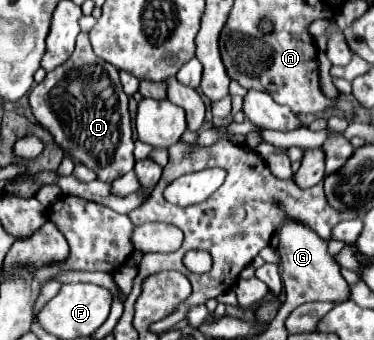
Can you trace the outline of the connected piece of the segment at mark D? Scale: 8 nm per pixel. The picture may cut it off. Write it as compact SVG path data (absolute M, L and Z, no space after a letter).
M84 32L78 34L74 54L64 64L60 64L56 70L48 72L46 78L32 88L28 100L30 100L30 108L32 108L32 114L38 120L38 124L42 124L46 130L50 130L50 134L54 136L58 146L74 162L80 162L86 168L94 170L98 180L112 182L134 168L134 154L132 154L134 140L132 140L132 118L128 112L128 96L124 94L124 90L120 86L118 70L92 52L92 46L90 46L90 42L86 42Z

